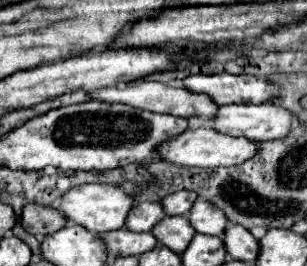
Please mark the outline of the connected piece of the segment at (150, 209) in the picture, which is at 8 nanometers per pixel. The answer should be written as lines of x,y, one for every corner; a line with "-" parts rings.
140,203
134,205
126,217
126,229
128,231
150,231
160,219
164,219
164,211
158,203

